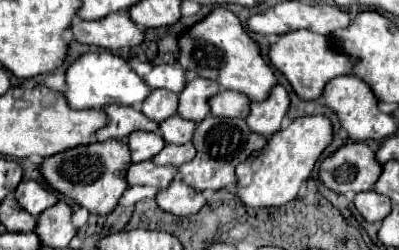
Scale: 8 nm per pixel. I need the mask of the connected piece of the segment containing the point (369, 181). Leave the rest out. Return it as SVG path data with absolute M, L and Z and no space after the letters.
M348 143L320 163L320 181L336 193L362 193L374 187L382 173L368 143Z

